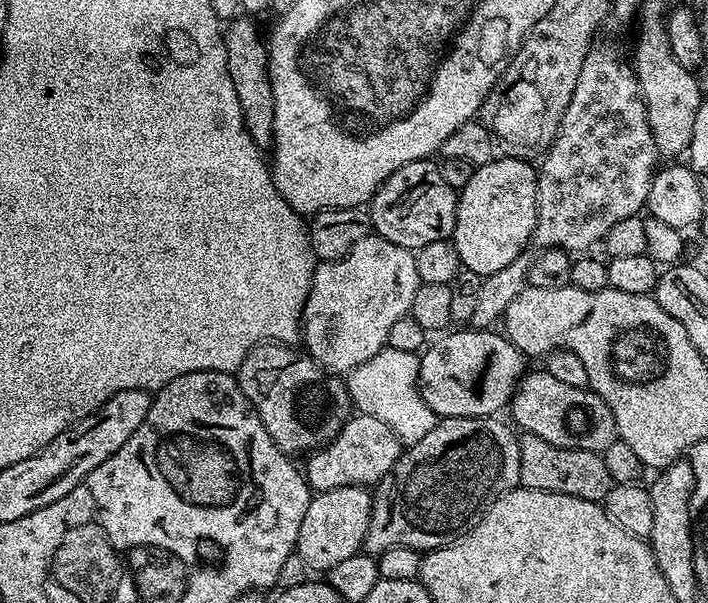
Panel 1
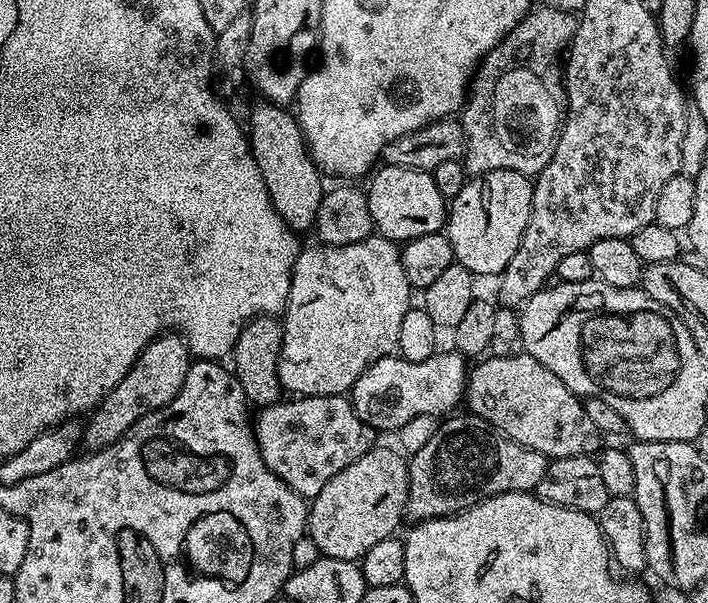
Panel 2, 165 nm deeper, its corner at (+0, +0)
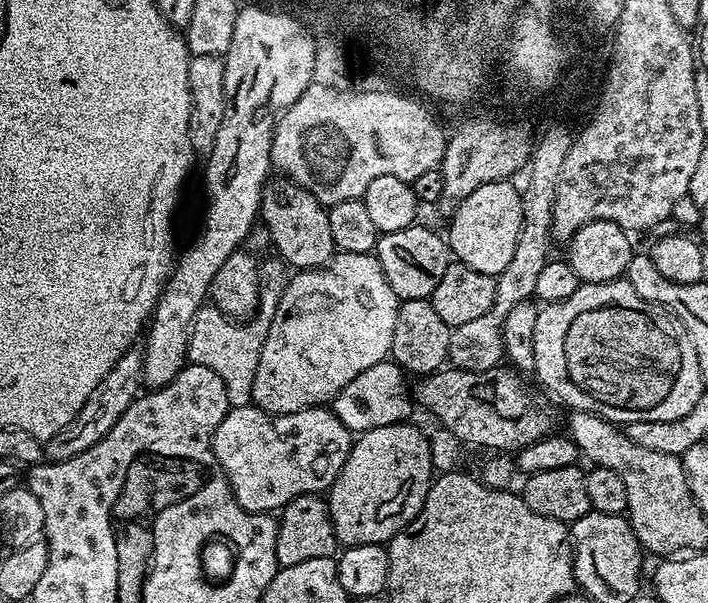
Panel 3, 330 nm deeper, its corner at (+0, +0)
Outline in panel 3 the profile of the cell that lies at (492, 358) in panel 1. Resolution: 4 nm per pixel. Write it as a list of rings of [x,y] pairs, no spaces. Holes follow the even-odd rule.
[[[389,358],[370,366],[370,370],[362,370],[350,386],[346,386],[330,402],[332,413],[339,418],[342,426],[346,426],[353,434],[369,432],[378,426],[394,426],[407,421],[414,408],[414,400],[410,395],[410,384],[404,381],[406,372]]]

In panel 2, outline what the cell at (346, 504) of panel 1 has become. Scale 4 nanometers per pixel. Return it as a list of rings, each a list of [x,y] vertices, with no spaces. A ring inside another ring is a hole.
[[[373,446],[358,462],[350,462],[346,470],[338,470],[318,494],[311,497],[308,510],[306,535],[318,546],[321,556],[359,561],[378,542],[389,539],[392,532],[403,521],[408,507],[408,460],[400,457],[399,451],[391,452],[388,448]]]

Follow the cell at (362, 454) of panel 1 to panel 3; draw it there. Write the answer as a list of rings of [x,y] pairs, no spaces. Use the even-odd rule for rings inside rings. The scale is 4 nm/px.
[[[248,404],[244,408],[229,407],[226,418],[212,436],[212,449],[232,487],[238,506],[247,512],[275,513],[299,496],[327,493],[334,478],[342,470],[354,443],[354,434],[332,413],[331,407],[317,406],[294,414],[270,414]]]

